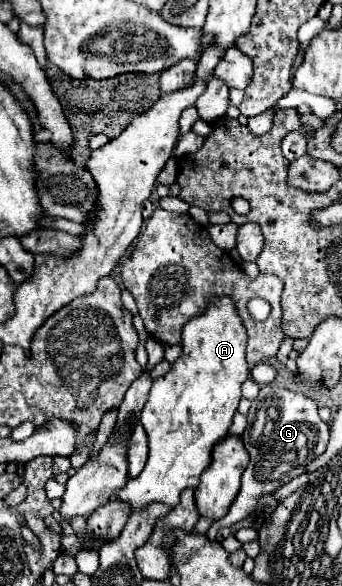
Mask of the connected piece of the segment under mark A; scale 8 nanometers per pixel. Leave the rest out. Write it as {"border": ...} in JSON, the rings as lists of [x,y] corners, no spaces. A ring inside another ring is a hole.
{"border":[[[229,295],[211,297],[207,301],[207,307],[203,313],[189,319],[181,329],[181,357],[171,365],[171,369],[153,379],[153,387],[149,393],[149,401],[145,403],[141,411],[141,425],[147,431],[149,437],[149,459],[145,469],[139,477],[133,481],[127,481],[123,489],[115,497],[121,501],[131,503],[133,509],[145,507],[151,501],[161,501],[167,505],[177,505],[181,491],[185,487],[197,487],[201,473],[211,463],[211,449],[217,441],[221,441],[231,425],[233,413],[237,411],[239,399],[241,399],[241,383],[249,379],[249,363],[245,359],[245,343],[247,343],[247,331],[243,325],[241,315],[237,313],[235,301]]]}

